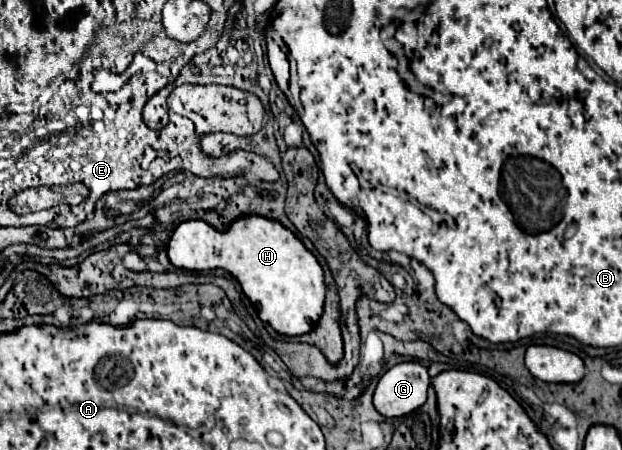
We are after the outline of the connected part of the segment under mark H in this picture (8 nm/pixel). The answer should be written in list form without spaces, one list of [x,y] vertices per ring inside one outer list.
[[[250,215],[236,219],[228,231],[216,231],[206,221],[184,221],[168,243],[168,259],[186,271],[226,269],[254,305],[258,317],[280,335],[304,335],[314,329],[324,309],[324,273],[302,241],[278,221]]]

